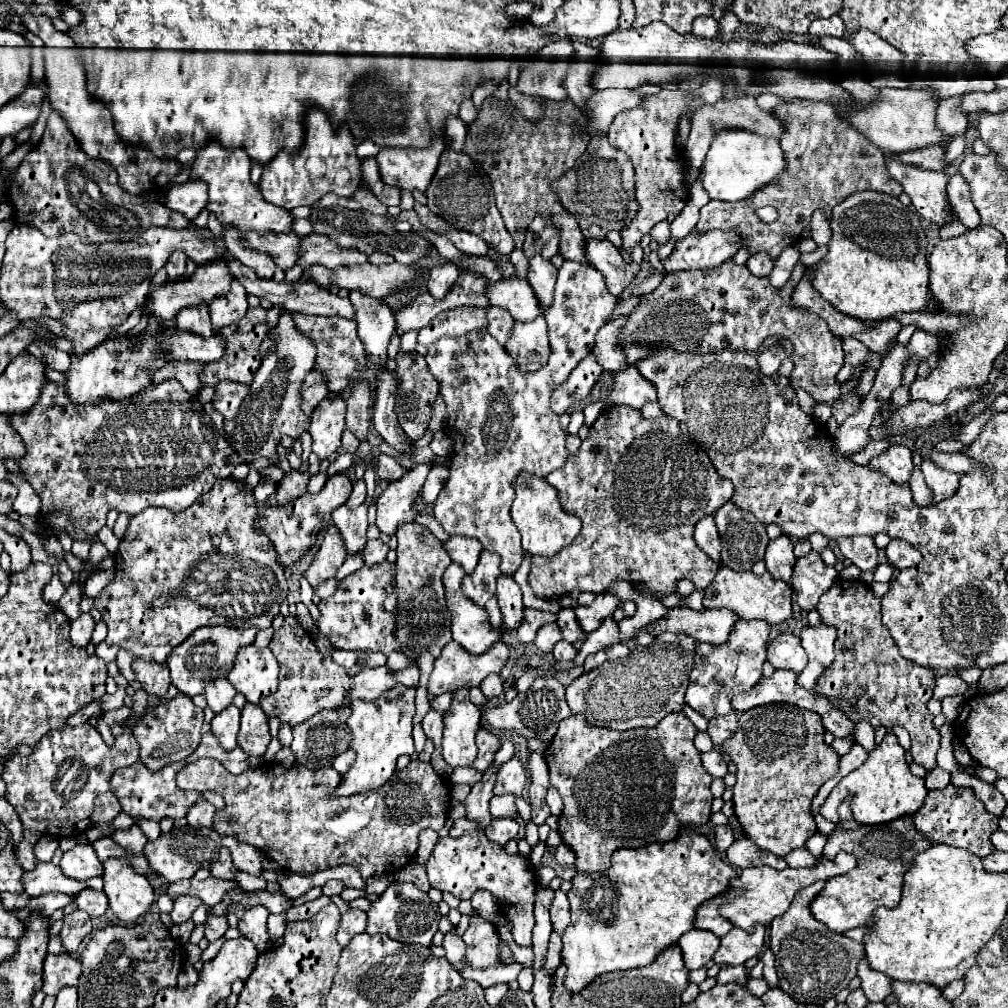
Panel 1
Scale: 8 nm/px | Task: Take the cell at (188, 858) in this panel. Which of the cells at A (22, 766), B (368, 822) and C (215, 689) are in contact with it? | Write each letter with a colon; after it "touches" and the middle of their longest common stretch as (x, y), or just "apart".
A: apart
B: touches (216, 831)
C: apart

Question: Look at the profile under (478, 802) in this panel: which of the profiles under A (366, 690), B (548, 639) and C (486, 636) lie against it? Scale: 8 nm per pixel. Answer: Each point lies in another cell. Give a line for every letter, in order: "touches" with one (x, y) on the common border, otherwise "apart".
A: apart
B: apart
C: apart

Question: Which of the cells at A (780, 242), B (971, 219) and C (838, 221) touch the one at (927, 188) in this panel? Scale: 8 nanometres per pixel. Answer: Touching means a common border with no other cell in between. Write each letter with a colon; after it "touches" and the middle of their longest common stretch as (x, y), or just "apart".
A: touches (891, 176)
B: touches (948, 197)
C: touches (916, 211)

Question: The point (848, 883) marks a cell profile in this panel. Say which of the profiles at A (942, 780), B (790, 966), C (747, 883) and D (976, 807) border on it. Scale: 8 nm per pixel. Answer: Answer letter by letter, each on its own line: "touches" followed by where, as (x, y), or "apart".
A: apart
B: touches (818, 919)
C: touches (834, 858)
D: touches (921, 833)

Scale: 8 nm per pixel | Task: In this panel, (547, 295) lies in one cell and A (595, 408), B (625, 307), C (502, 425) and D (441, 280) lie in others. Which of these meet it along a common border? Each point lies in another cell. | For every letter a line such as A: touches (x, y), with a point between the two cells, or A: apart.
A: apart
B: apart
C: touches (553, 292)
D: apart

